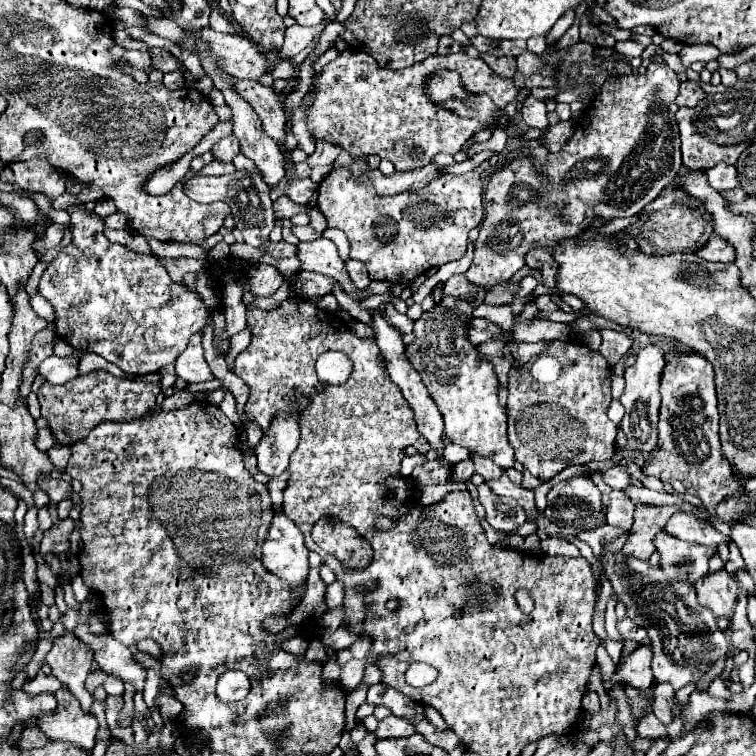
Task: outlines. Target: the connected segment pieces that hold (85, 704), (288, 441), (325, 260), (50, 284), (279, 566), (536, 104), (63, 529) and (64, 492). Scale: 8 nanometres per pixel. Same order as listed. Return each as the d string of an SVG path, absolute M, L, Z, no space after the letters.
M68 632L54 640L52 650L46 654L46 664L50 666L52 676L56 676L78 698L82 710L90 712L94 698L84 686L92 664L90 648L78 636Z
M276 416L272 428L256 446L258 470L268 478L280 476L288 468L288 458L296 450L298 440L300 430L296 428L296 416Z
M320 236L312 242L300 242L298 244L298 258L302 262L302 270L312 270L318 274L332 276L340 282L340 286L346 292L352 292L356 286L348 278L344 270L344 260L338 256L338 250L332 240Z
M66 192L52 206L56 210L64 208L72 216L72 242L66 248L62 248L62 252L50 262L38 284L38 294L42 294L54 308L56 318L50 324L54 326L58 338L78 352L86 352L90 344L90 352L116 364L126 374L158 372L162 366L174 364L176 356L184 352L188 336L192 336L192 332L204 330L210 316L206 304L194 292L176 284L156 254L138 254L128 246L110 242L102 234L102 218L90 214L84 206L78 206L76 196Z
M282 512L274 514L274 520L272 520L272 526L268 532L268 540L262 546L262 554L264 554L264 566L268 568L268 571L280 576L282 580L286 580L292 594L300 592L304 588L304 582L308 578L308 570L310 570L308 548L304 546L302 532Z
M528 94L522 102L522 118L528 126L532 128L546 128L548 126L548 118L546 118L546 102L534 98L532 94Z
M70 518L60 520L58 526L52 526L48 532L44 532L42 546L48 546L48 550L54 552L54 554L66 552L66 550L68 550L68 534L70 534L72 526L74 526L74 524L72 524Z
M44 474L38 480L38 486L48 492L50 502L60 502L62 498L70 498L70 494L72 494L72 486L66 480L56 480L56 478L48 476L48 474Z

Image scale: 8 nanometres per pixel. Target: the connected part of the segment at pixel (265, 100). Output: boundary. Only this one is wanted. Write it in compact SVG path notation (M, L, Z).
M232 76L232 90L240 94L260 116L264 130L268 136L278 140L280 148L284 144L284 110L280 108L280 98L270 88L254 82L254 80L240 80Z

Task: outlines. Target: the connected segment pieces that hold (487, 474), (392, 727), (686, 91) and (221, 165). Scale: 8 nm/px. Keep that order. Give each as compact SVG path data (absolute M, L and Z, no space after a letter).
M472 456L472 462L474 462L476 472L478 472L486 482L490 482L490 480L498 480L498 478L502 476L502 468L496 466L496 464L492 464L492 460L488 460L488 458Z
M394 714L380 720L376 728L376 738L400 738L400 736L412 736L416 732L416 726L404 718L398 718Z
M684 80L684 82L680 84L680 92L678 92L676 104L678 104L678 106L696 106L704 96L706 96L704 90L702 90L696 82Z
M210 162L210 164L206 164L204 168L199 171L199 175L205 176L221 176L225 174L232 174L236 168L234 168L234 164L230 164L230 162Z

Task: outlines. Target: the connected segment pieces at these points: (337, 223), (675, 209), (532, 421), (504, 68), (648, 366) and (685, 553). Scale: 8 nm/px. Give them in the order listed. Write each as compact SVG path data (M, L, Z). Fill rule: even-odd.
M344 170L330 172L318 186L318 208L326 216L330 228L340 228L350 242L350 258L364 262L368 276L372 280L388 280L392 284L404 284L430 268L438 268L446 262L458 260L466 252L466 238L472 228L476 228L484 218L482 206L482 178L476 172L462 176L444 174L434 178L428 186L420 188L416 194L404 192L398 196L376 196L368 184L356 184L348 178Z
M668 186L640 212L640 220L626 230L638 240L640 250L648 254L696 252L712 236L712 220L708 220L708 212L704 212L700 204L692 204L688 196L680 196L680 192L672 192L672 186Z
M552 342L542 354L556 356L562 364L560 378L554 384L534 380L530 368L534 360L508 374L508 440L516 460L530 470L532 476L548 482L566 466L594 460L610 460L616 450L616 424L606 416L612 402L610 376L612 370L598 350L590 350L578 342Z
M480 54L482 60L488 62L488 66L492 66L496 70L496 74L500 76L514 76L516 66L514 66L514 58L498 58L498 56L490 56L490 54Z
M646 344L638 350L636 362L626 368L624 380L626 380L626 390L620 398L622 406L626 408L626 414L622 418L622 430L628 436L628 446L626 450L644 450L650 452L656 448L656 422L658 422L658 408L660 408L660 378L664 370L664 350L654 344Z
M658 532L654 536L656 552L660 554L660 566L670 580L696 582L706 576L708 560L716 554L716 548L684 542L668 532Z

